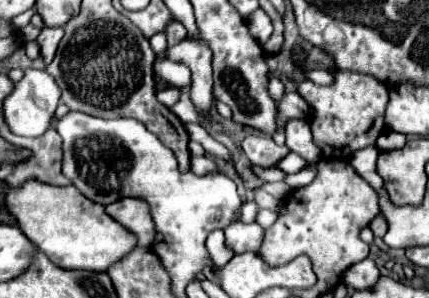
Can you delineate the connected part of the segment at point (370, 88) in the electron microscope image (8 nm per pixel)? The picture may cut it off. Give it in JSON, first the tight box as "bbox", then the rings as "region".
{"bbox":[297,70,389,160],"region":[[[335,70],[333,86],[317,86],[311,80],[305,80],[297,90],[315,108],[311,128],[313,140],[323,150],[323,156],[347,160],[355,150],[375,144],[383,130],[383,112],[389,102],[389,88],[375,76]]]}

